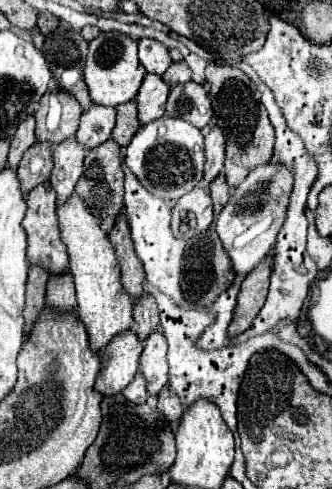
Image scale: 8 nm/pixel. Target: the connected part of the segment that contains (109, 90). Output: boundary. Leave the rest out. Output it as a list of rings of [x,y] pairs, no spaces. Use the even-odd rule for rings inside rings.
[[[107,31],[89,43],[85,83],[89,87],[89,95],[93,103],[101,103],[105,107],[117,107],[125,101],[131,101],[137,95],[145,73],[147,71],[137,57],[137,41],[133,41],[129,35]]]

